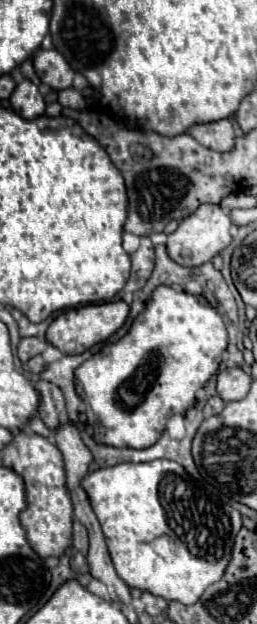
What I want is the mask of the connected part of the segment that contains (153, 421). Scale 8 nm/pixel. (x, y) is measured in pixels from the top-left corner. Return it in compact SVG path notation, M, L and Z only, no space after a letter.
M159 286L147 300L149 306L135 318L129 332L115 344L103 346L75 372L75 390L83 398L87 410L87 422L95 428L95 440L119 448L149 448L165 430L173 414L185 412L193 402L197 390L217 372L221 352L227 348L227 330L221 314L201 304L197 296L177 292L169 286Z

